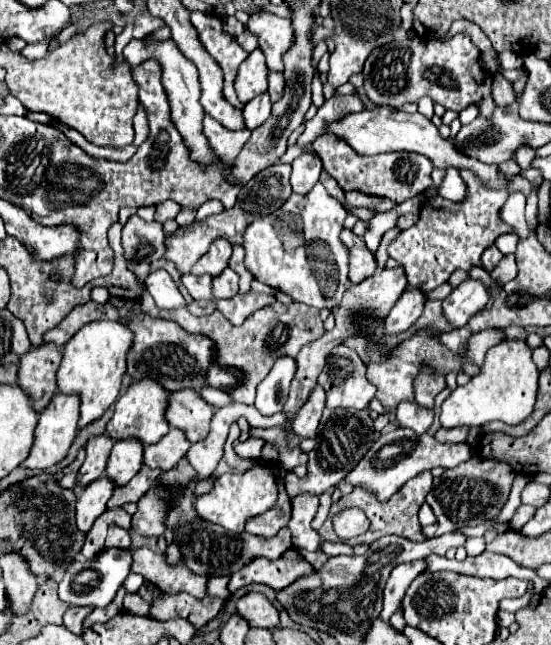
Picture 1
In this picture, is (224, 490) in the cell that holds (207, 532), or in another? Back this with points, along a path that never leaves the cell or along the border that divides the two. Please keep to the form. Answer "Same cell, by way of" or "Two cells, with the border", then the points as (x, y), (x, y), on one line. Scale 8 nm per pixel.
Two cells, with the border (195, 499), (194, 512), (203, 521), (220, 525), (234, 534), (242, 533), (245, 530)

